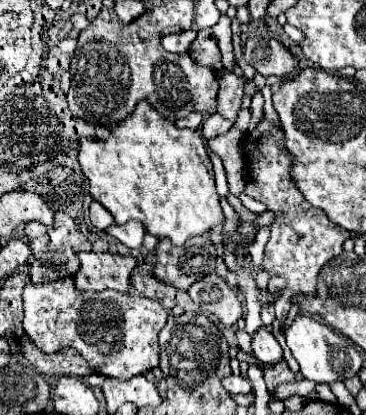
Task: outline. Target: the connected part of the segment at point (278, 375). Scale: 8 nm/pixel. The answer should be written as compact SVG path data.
M285 358L271 366L265 366L265 384L269 390L273 390L281 382L293 382L293 380L295 380L295 374L289 370Z

